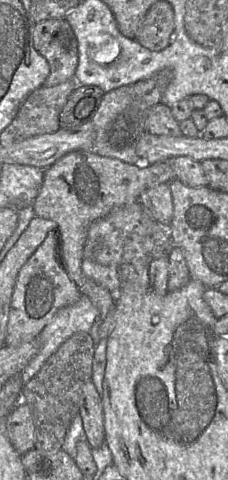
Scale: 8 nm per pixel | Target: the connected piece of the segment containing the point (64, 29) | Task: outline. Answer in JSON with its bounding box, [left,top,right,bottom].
[33,18,79,87]

